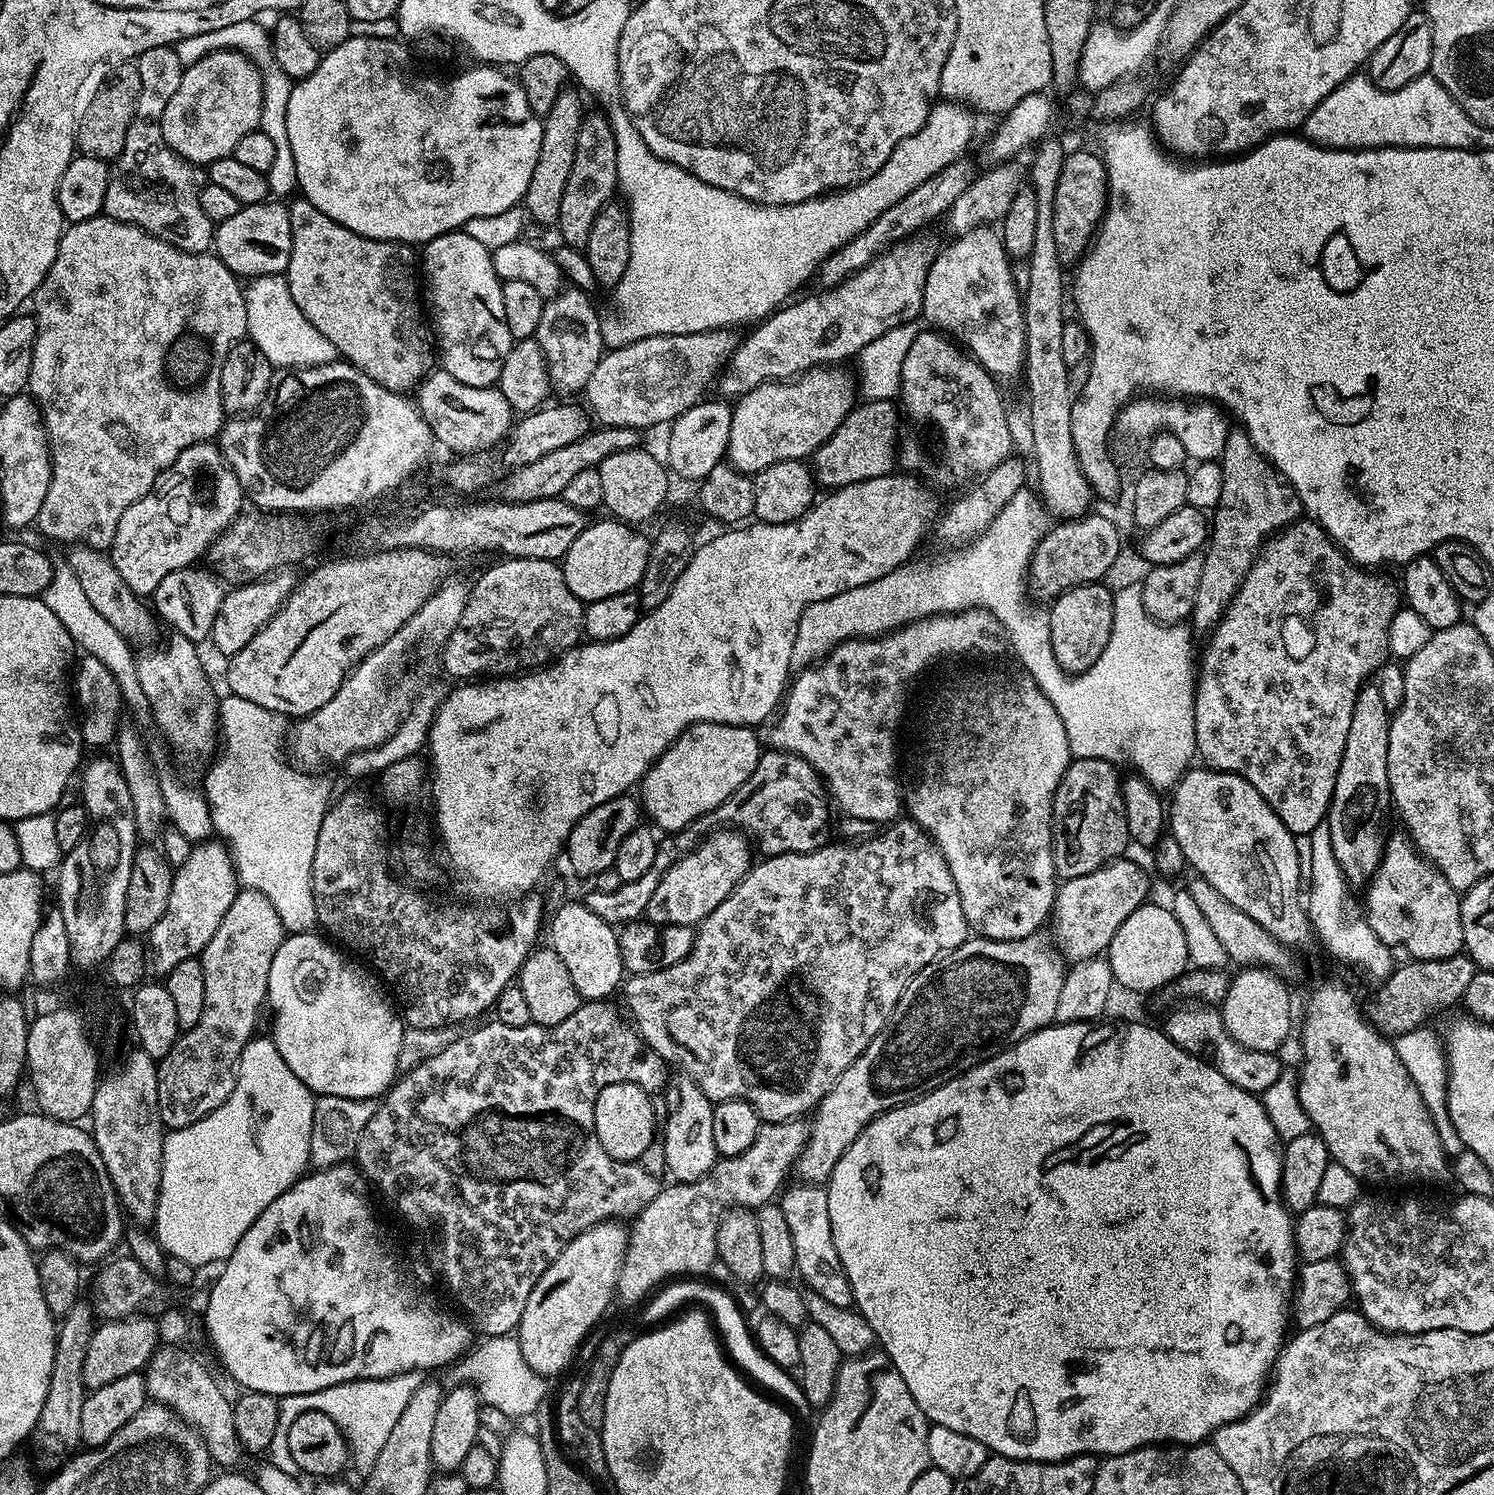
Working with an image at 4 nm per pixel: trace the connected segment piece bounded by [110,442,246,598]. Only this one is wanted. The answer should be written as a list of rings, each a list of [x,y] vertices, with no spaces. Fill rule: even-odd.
[[[215,443],[195,444],[182,454],[154,482],[154,486],[138,502],[134,502],[118,518],[114,538],[110,545],[110,555],[114,570],[122,576],[122,582],[138,597],[151,597],[152,591],[170,574],[179,568],[186,568],[197,563],[205,555],[208,547],[230,527],[232,521],[241,515],[240,508],[246,504],[246,497],[232,467],[224,461]]]

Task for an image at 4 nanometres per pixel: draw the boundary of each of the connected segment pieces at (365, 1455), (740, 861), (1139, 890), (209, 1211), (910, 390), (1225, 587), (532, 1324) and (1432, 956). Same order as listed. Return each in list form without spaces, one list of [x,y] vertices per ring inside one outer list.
[[[403,1372],[381,1380],[347,1380],[338,1386],[330,1386],[326,1390],[314,1390],[310,1394],[294,1394],[279,1397],[277,1410],[277,1428],[274,1430],[270,1452],[281,1458],[288,1454],[288,1427],[294,1418],[302,1418],[307,1412],[326,1414],[330,1422],[339,1426],[344,1439],[353,1449],[360,1448],[361,1473],[367,1474],[378,1462],[378,1454],[382,1454],[382,1446],[386,1446],[386,1438],[390,1438],[398,1418],[402,1418],[402,1410],[410,1403],[410,1398],[420,1388],[421,1377],[416,1372]]]
[[[728,826],[709,832],[692,851],[662,872],[662,878],[653,886],[648,905],[644,908],[648,915],[645,916],[647,923],[657,926],[699,925],[736,889],[736,884],[748,873],[753,863],[754,852],[743,832]]]
[[[1128,859],[1111,860],[1103,868],[1065,880],[1057,887],[1050,913],[1050,936],[1068,962],[1107,953],[1114,934],[1118,934],[1118,926],[1149,899],[1147,874]]]
[[[254,1038],[250,1041],[242,1050],[242,1058],[236,1071],[236,1085],[230,1094],[230,1098],[226,1098],[226,1102],[222,1102],[222,1106],[218,1106],[218,1110],[206,1114],[206,1118],[202,1118],[185,1128],[171,1129],[165,1135],[154,1235],[168,1256],[182,1258],[182,1262],[186,1262],[190,1266],[197,1266],[196,1264],[217,1263],[216,1265],[219,1265],[227,1260],[230,1254],[234,1254],[234,1246],[238,1246],[242,1234],[246,1234],[246,1230],[250,1230],[254,1218],[258,1218],[258,1214],[262,1214],[262,1210],[266,1210],[266,1206],[270,1206],[270,1202],[274,1202],[274,1198],[281,1196],[287,1188],[295,1184],[301,1176],[309,1171],[311,1123],[314,1122],[316,1099],[314,1093],[298,1078],[298,1074],[294,1074],[294,1070],[290,1070],[290,1066],[286,1066],[282,1054],[278,1054],[278,1046],[271,1038],[264,1038],[264,1040]]]
[[[920,330],[910,345],[910,350],[906,353],[906,360],[902,365],[901,386],[898,395],[898,404],[902,409],[902,416],[908,421],[903,421],[902,431],[898,436],[898,464],[905,473],[917,478],[924,476],[952,476],[955,472],[961,472],[964,476],[979,478],[984,473],[994,470],[1002,461],[1013,455],[1012,432],[1008,429],[1008,416],[1004,413],[1004,404],[1000,401],[1000,396],[996,393],[997,381],[992,377],[979,362],[971,356],[959,343],[953,342],[947,335],[936,330]]]
[[[1242,430],[1229,431],[1218,461],[1222,470],[1221,497],[1210,516],[1210,535],[1203,553],[1202,578],[1192,599],[1190,624],[1197,633],[1211,633],[1236,596],[1256,553],[1269,536],[1301,519],[1302,509],[1296,491],[1269,464]]]
[[[615,1220],[590,1226],[574,1237],[542,1278],[538,1278],[534,1290],[530,1290],[526,1310],[522,1310],[518,1329],[522,1358],[526,1358],[530,1370],[553,1378],[575,1358],[588,1331],[599,1322],[608,1303],[613,1303],[618,1274],[628,1249],[628,1234],[629,1229]]]
[[[1399,835],[1387,837],[1384,856],[1366,885],[1366,921],[1390,949],[1405,948],[1413,960],[1441,960],[1461,955],[1464,946],[1461,893],[1416,851],[1407,835]]]

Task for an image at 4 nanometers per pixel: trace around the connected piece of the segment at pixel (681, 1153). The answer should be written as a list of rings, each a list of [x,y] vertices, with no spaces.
[[[683,1074],[669,1075],[666,1080],[666,1087],[662,1093],[664,1099],[664,1108],[668,1113],[662,1118],[662,1130],[664,1126],[664,1137],[662,1143],[664,1146],[664,1167],[667,1175],[673,1181],[681,1184],[689,1184],[698,1178],[702,1178],[709,1170],[711,1170],[718,1159],[716,1155],[716,1147],[714,1146],[714,1118],[712,1110],[713,1101],[706,1098],[706,1094],[702,1094],[702,1090],[692,1081],[689,1076]]]

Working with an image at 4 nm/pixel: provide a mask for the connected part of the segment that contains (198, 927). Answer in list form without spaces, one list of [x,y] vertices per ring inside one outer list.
[[[216,838],[197,843],[186,862],[175,869],[166,914],[158,918],[158,926],[151,928],[146,937],[151,971],[153,968],[160,975],[157,977],[164,978],[178,962],[197,959],[206,942],[214,938],[214,930],[218,930],[222,918],[226,918],[226,910],[230,910],[237,891],[235,868],[225,845]]]

